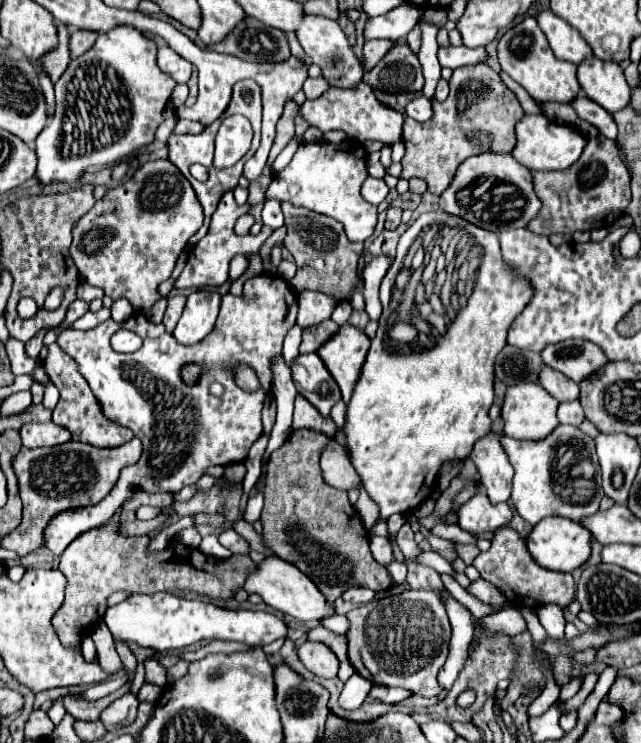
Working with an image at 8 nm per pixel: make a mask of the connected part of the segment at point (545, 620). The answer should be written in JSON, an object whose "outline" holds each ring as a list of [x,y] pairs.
{"outline":[[[545,603],[537,607],[537,615],[547,634],[556,641],[564,642],[566,620],[563,609],[555,603]]]}

